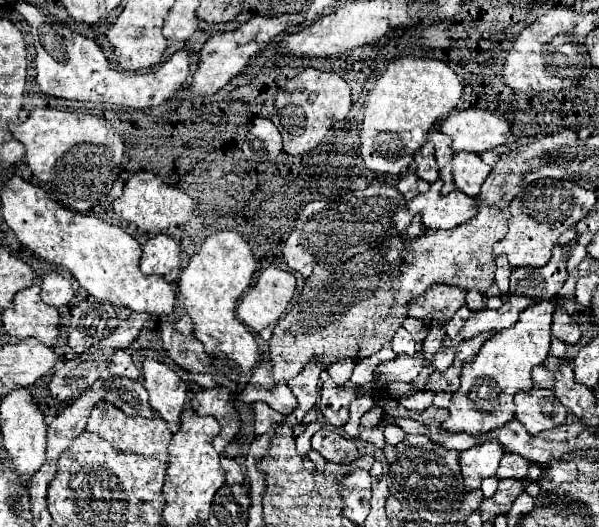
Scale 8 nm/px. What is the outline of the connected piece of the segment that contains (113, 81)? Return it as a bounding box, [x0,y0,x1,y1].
[36,29,188,109]

